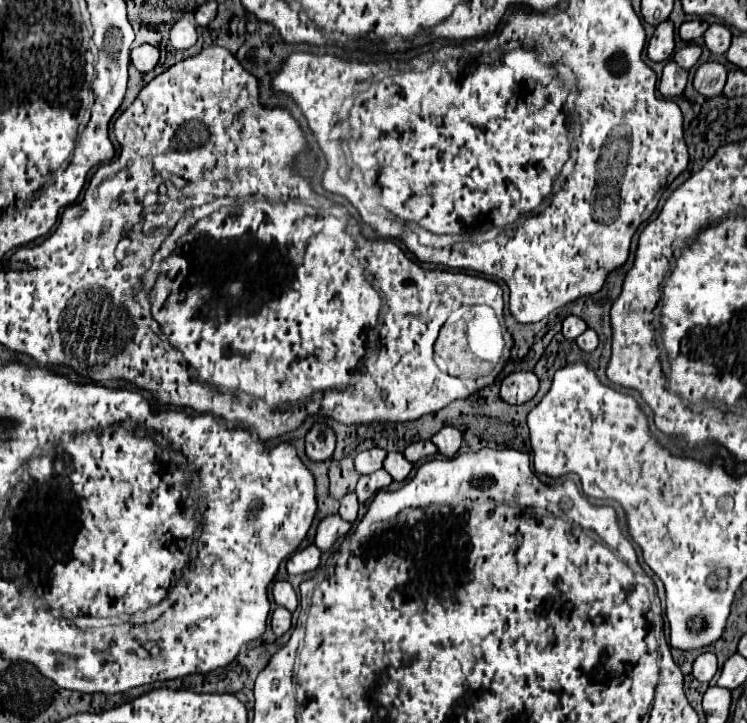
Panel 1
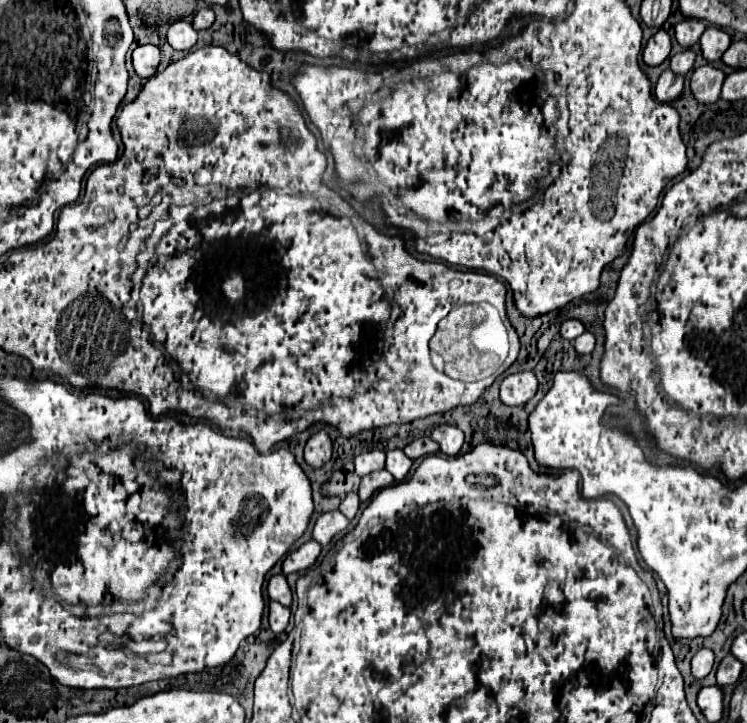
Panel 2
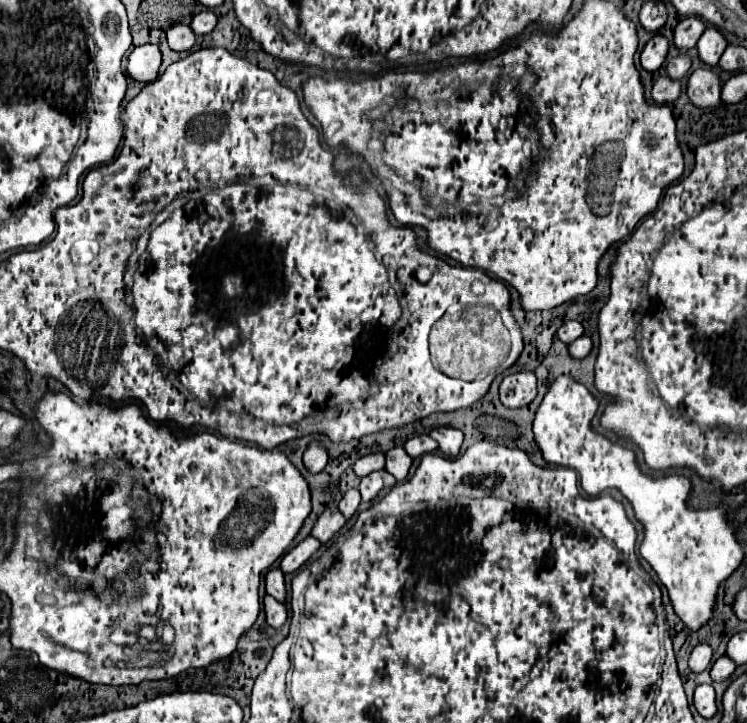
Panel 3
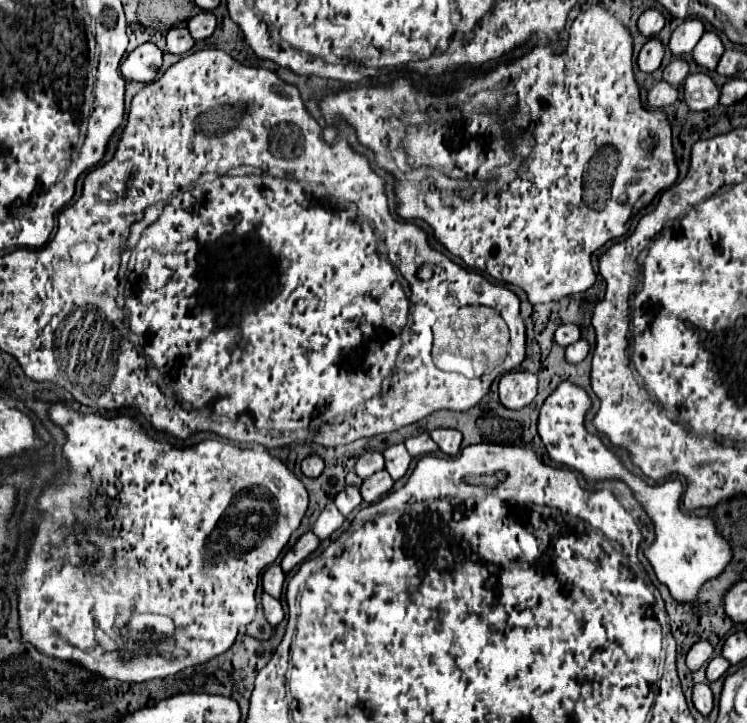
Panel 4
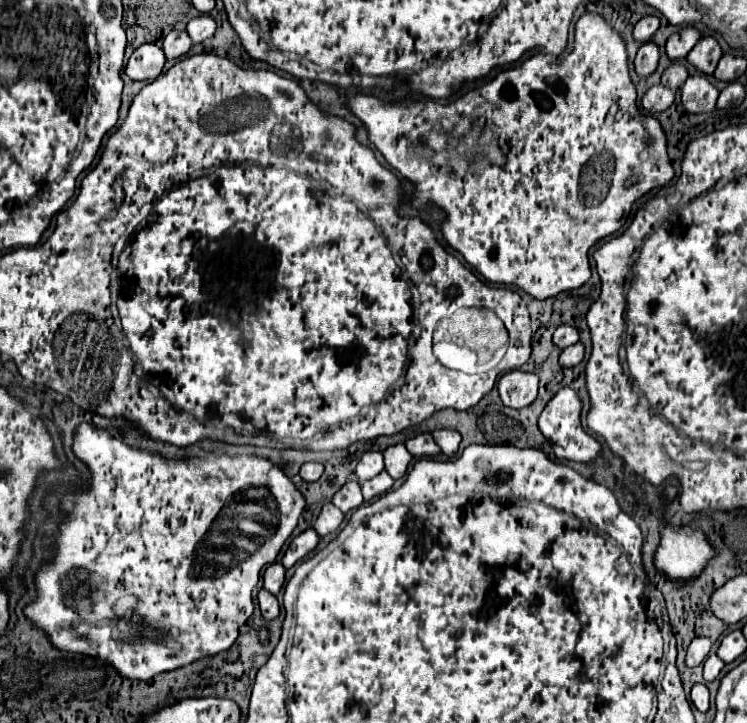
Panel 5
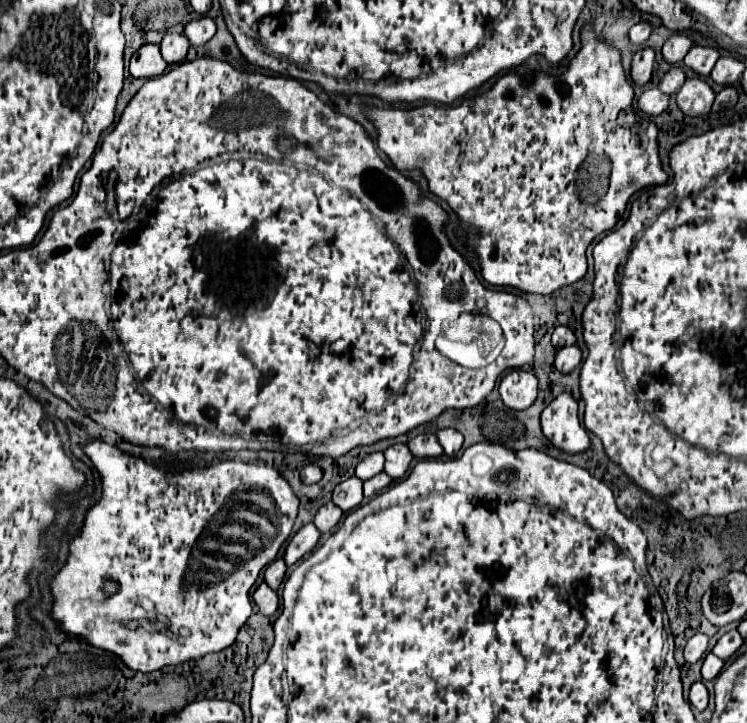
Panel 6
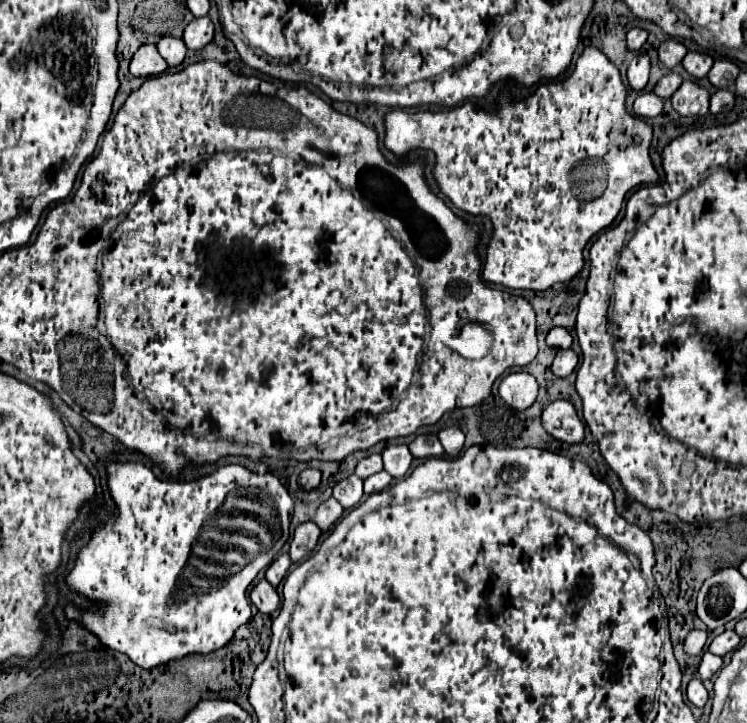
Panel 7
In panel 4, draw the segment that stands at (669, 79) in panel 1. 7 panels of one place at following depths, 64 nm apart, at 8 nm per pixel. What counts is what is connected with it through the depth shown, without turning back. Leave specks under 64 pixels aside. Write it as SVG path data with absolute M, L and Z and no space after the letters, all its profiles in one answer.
M660 80L650 92L648 92L648 106L650 108L666 108L670 104L674 104L678 98L678 88L676 86L670 86L668 82Z

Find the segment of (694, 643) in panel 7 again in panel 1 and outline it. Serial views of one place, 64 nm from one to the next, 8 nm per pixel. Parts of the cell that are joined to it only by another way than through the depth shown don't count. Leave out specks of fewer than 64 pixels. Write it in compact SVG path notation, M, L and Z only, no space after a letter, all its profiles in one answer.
M702 652L696 660L694 660L694 678L700 680L700 682L708 682L714 674L716 674L716 668L718 668L718 662L716 662L716 656L712 652Z

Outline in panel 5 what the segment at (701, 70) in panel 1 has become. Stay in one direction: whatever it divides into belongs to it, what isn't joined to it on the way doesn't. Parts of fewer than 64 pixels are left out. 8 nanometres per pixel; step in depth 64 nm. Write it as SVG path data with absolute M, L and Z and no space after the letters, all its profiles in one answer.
M690 76L680 90L682 106L690 114L712 112L716 106L718 90L706 80L706 76Z

